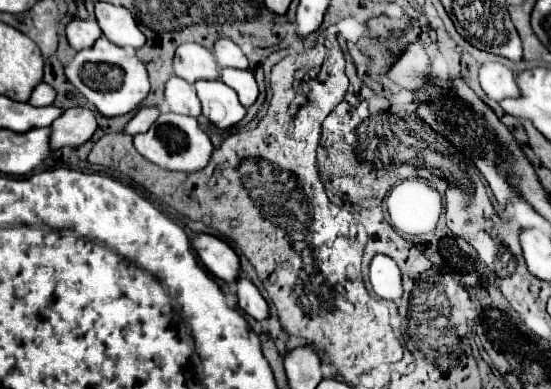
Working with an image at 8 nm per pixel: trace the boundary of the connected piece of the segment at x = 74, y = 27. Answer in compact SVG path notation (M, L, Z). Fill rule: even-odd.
M74 19L66 25L66 37L76 51L88 49L98 39L98 35L102 35L102 31L98 29L98 23L94 19Z

